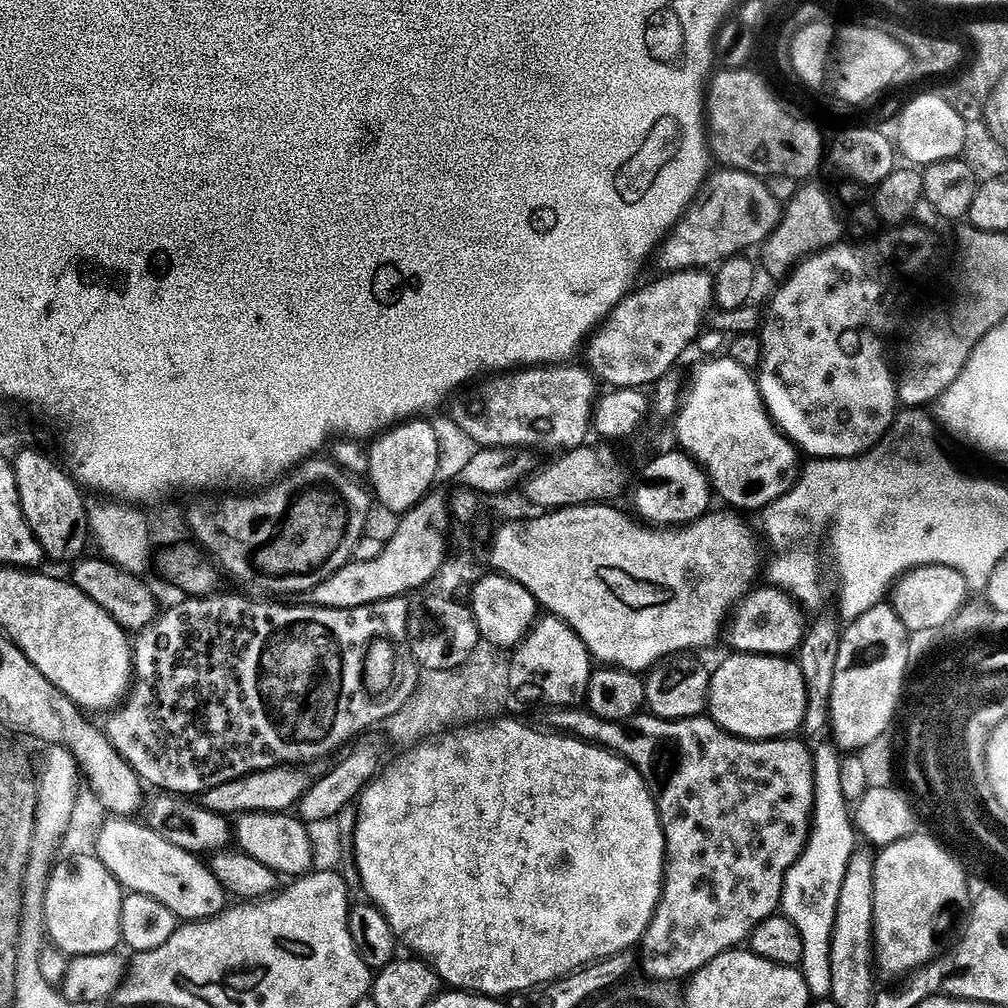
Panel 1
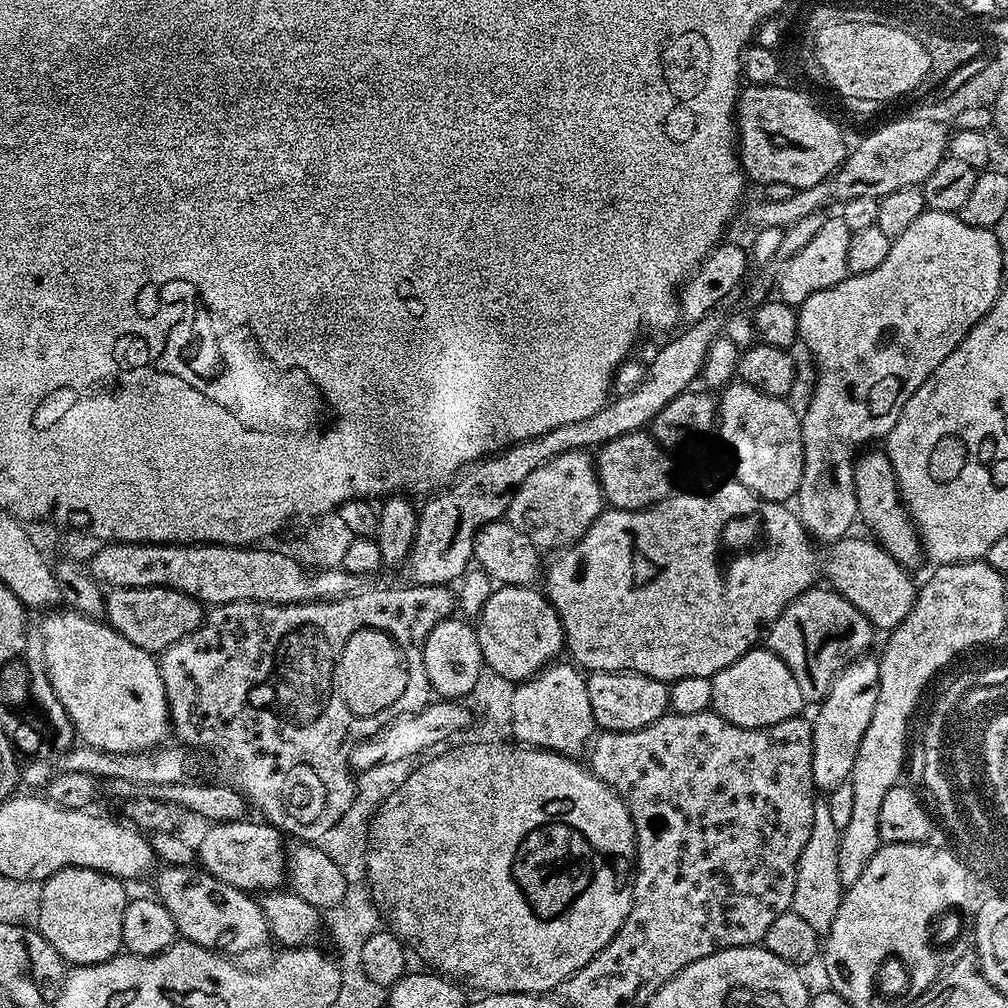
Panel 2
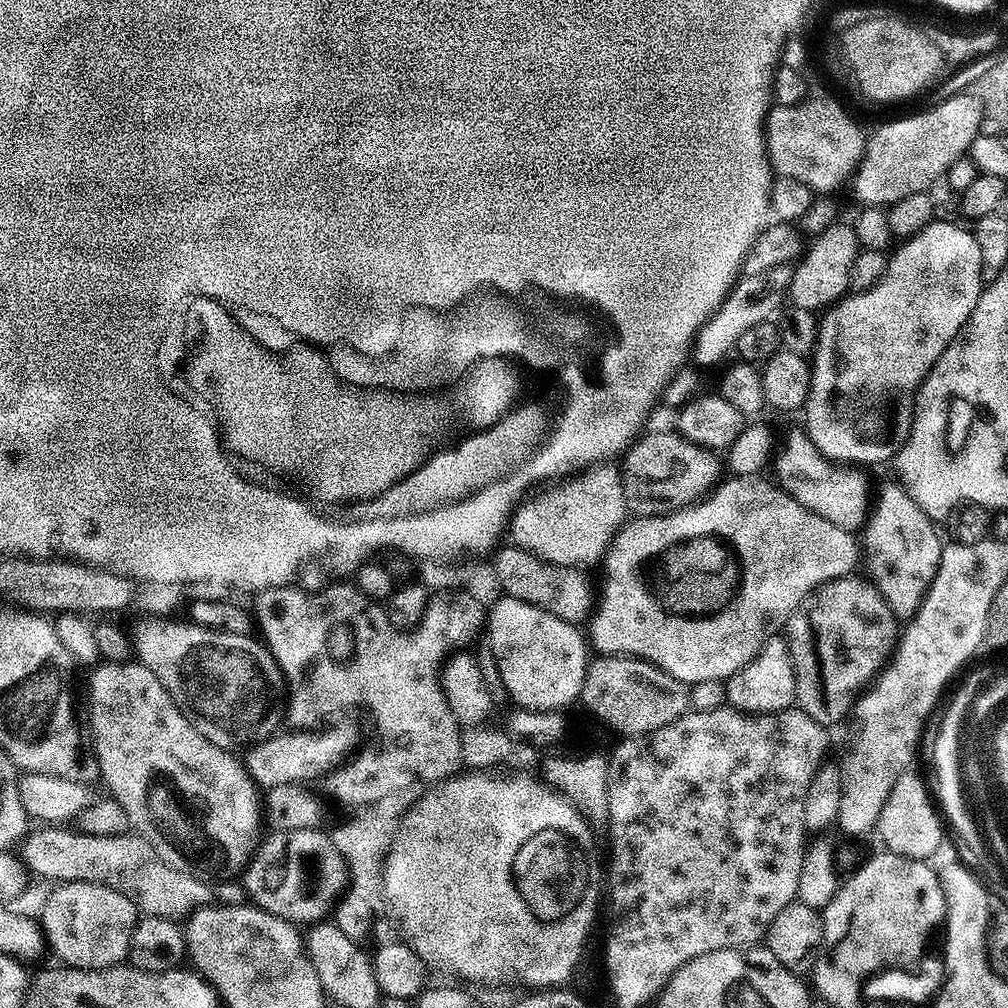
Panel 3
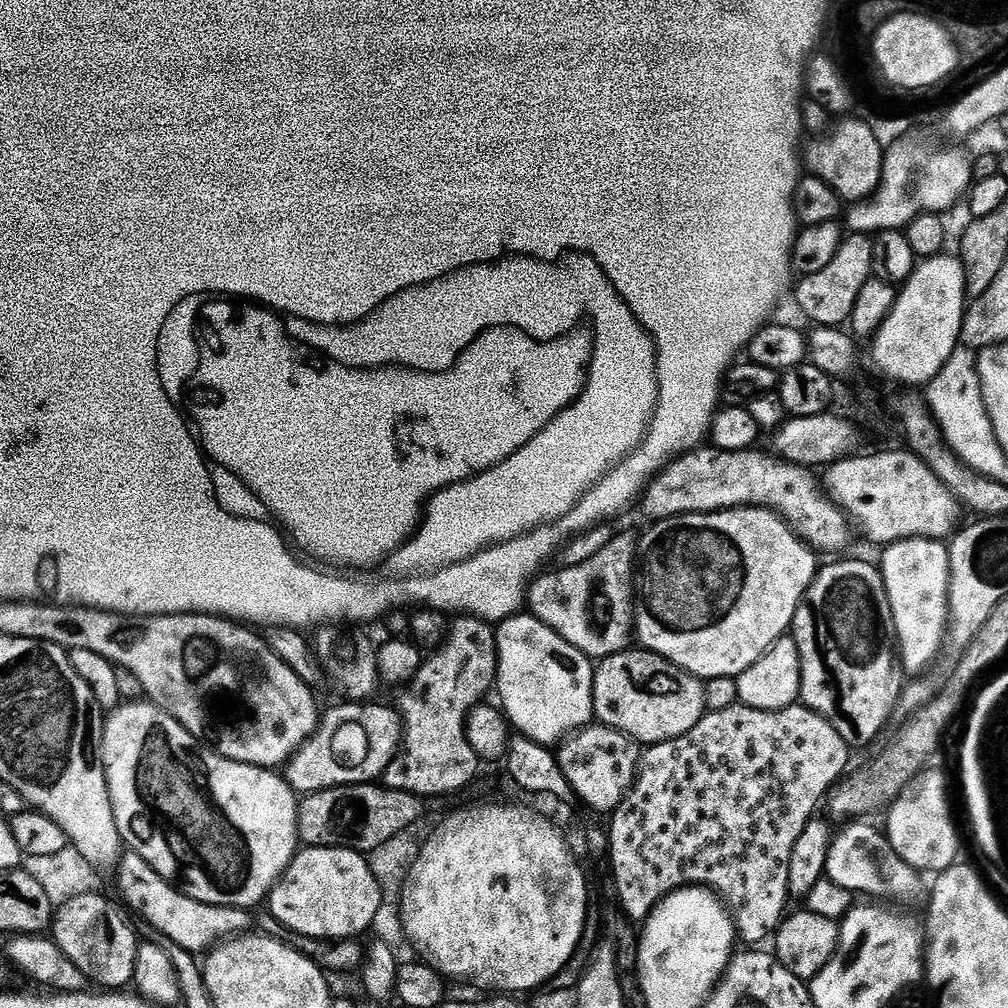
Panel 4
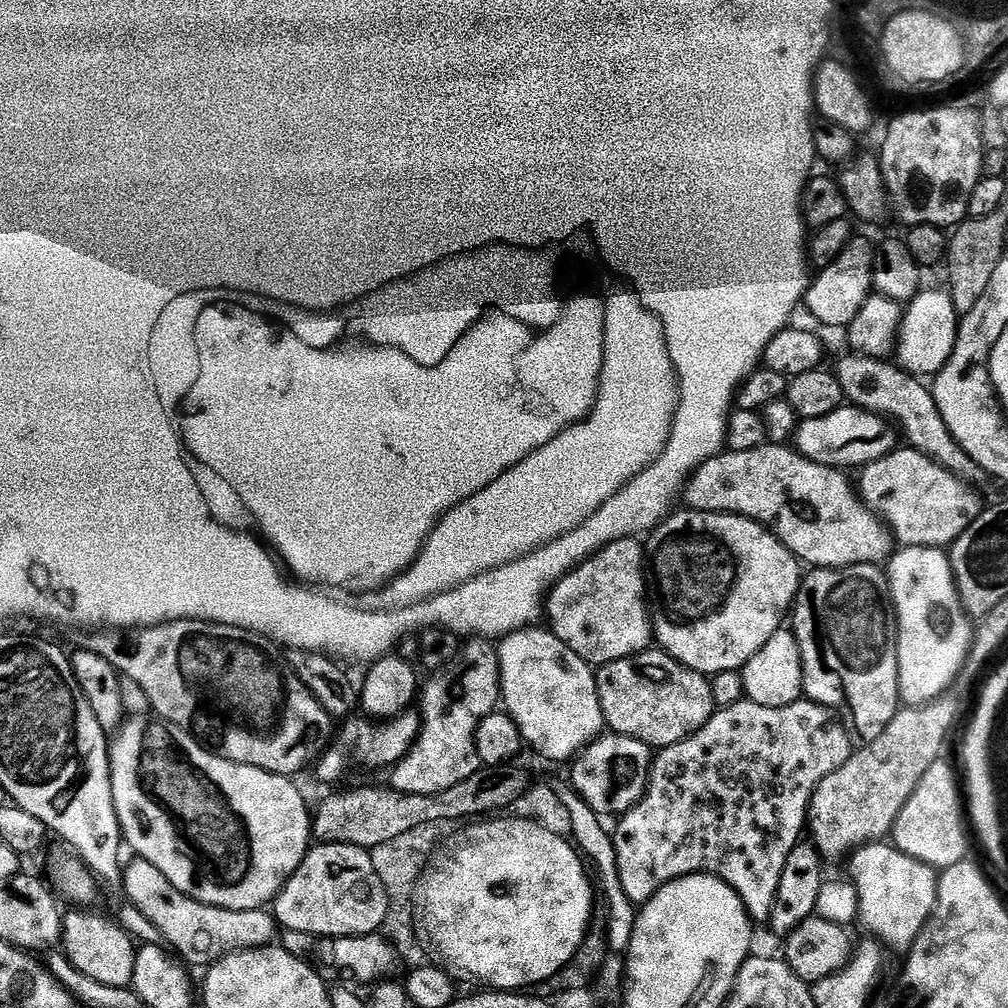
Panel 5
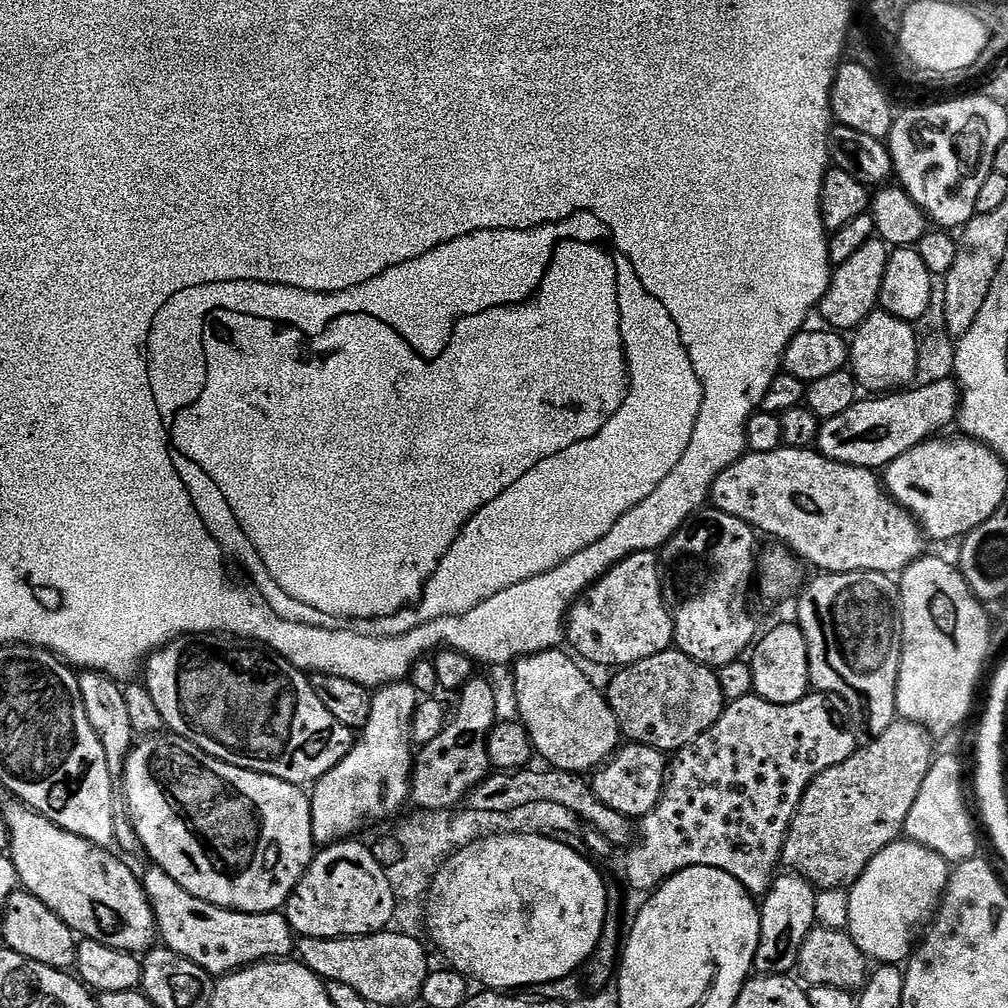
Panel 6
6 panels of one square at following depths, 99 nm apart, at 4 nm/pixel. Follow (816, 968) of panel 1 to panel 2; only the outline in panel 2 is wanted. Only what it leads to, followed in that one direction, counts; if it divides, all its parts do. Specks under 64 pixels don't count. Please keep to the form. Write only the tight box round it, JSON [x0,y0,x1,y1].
[792,803,842,934]

